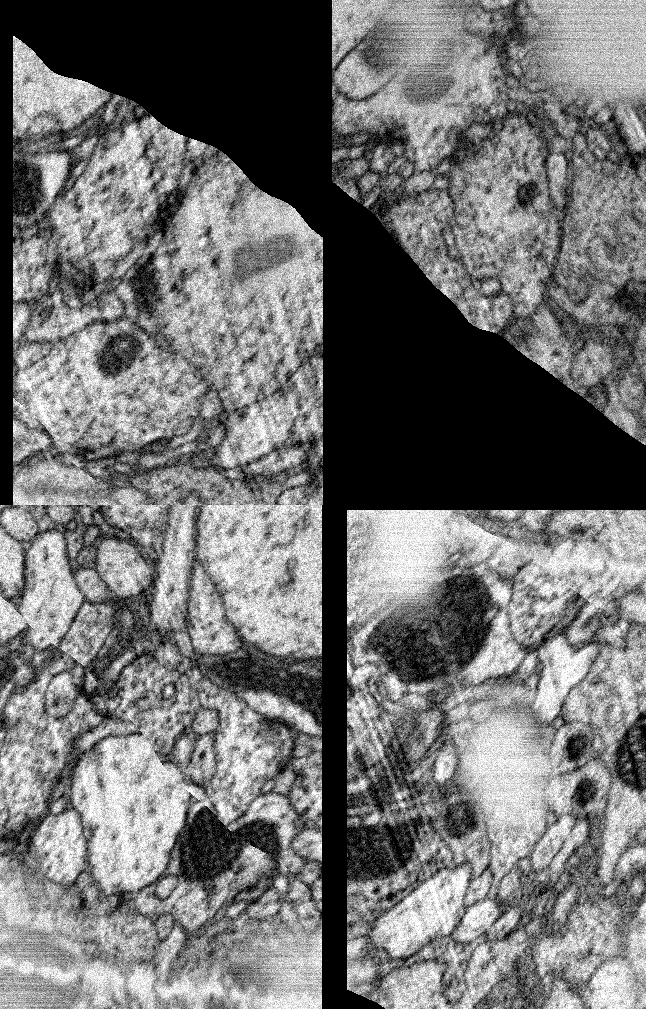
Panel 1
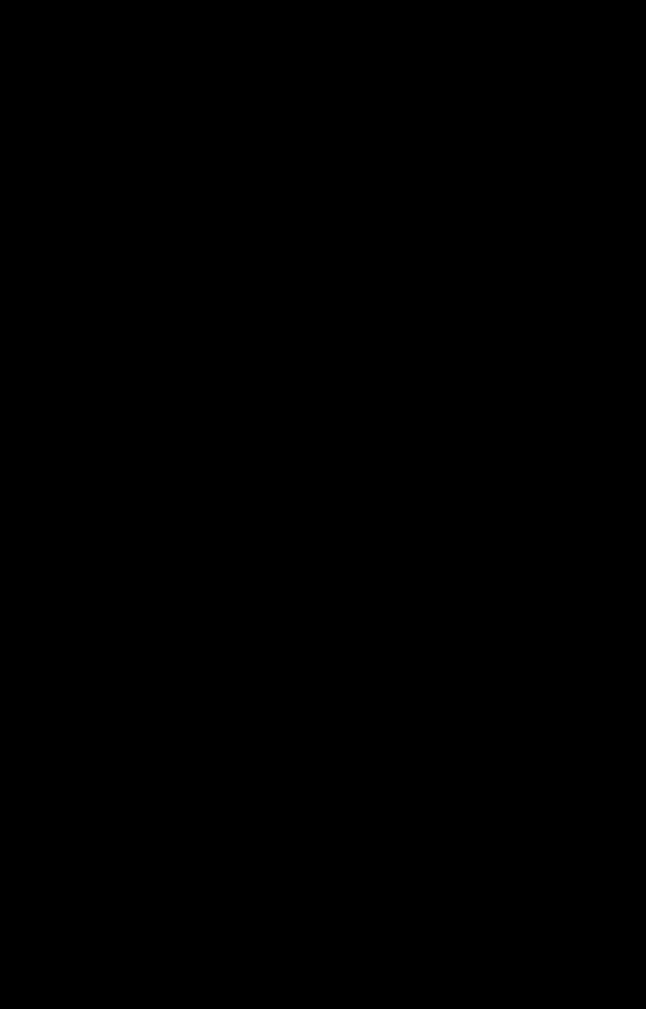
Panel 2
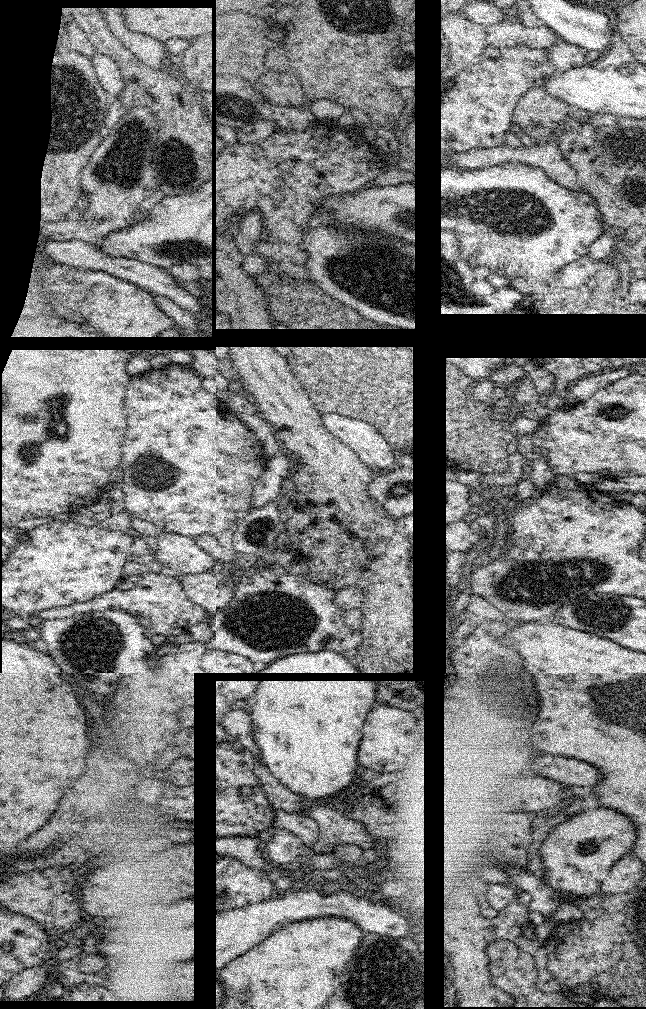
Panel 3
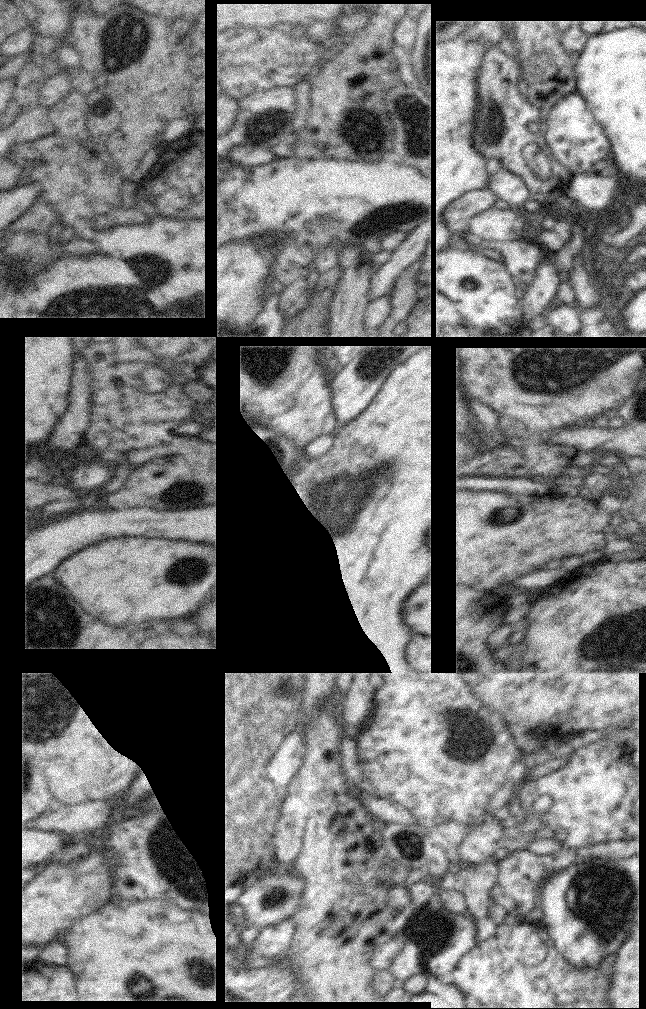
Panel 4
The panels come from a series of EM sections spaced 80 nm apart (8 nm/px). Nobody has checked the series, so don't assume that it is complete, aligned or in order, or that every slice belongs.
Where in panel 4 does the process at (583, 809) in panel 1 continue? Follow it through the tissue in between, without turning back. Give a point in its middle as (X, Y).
(67, 115)

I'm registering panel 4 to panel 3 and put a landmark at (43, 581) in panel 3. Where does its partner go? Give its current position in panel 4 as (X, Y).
(622, 811)

